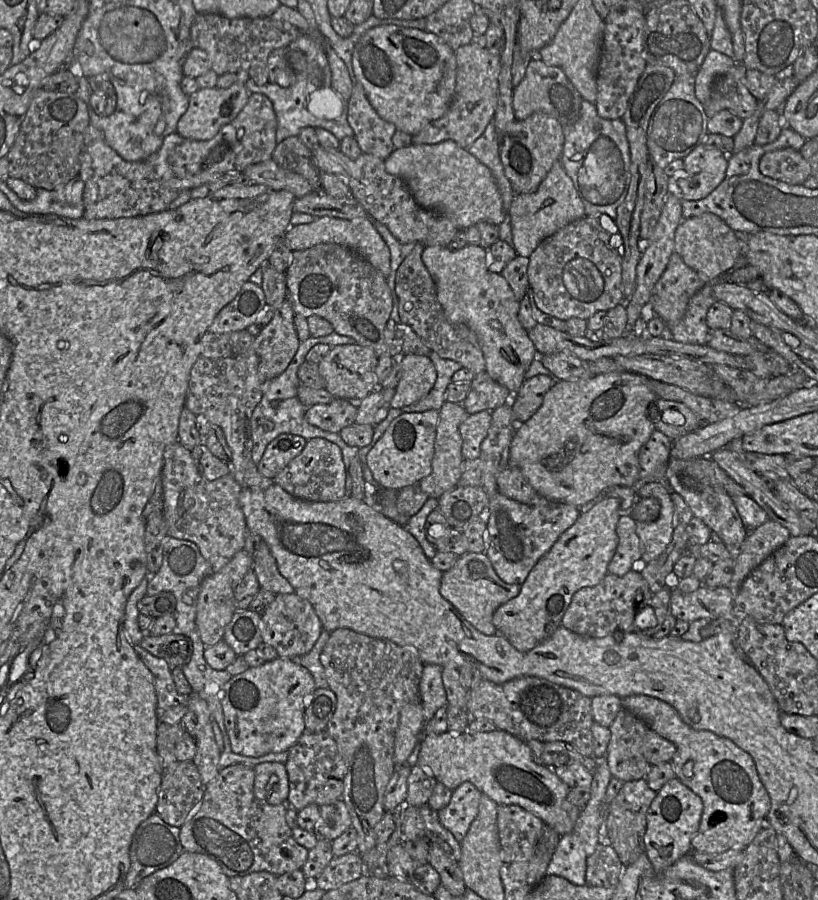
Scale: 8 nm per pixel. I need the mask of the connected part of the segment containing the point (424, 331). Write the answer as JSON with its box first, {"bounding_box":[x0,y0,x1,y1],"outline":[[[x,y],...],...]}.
{"bounding_box":[395,242,486,376],"outline":[[[417,242],[413,251],[400,264],[395,279],[395,292],[398,297],[398,312],[400,322],[410,326],[421,338],[432,352],[440,358],[460,363],[464,368],[470,370],[475,376],[484,372],[486,368],[485,359],[479,345],[476,334],[465,324],[450,322],[437,299],[435,282],[422,261],[422,253],[426,246]]]}

